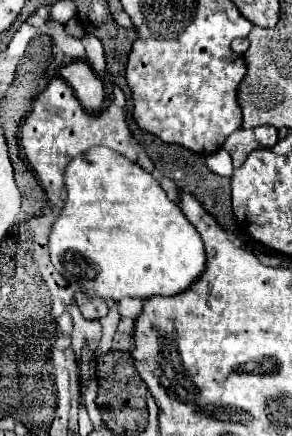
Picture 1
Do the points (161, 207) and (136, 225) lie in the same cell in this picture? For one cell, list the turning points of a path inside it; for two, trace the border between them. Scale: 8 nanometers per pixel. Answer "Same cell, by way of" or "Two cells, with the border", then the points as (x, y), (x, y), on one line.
Same cell, by way of (157, 206)

